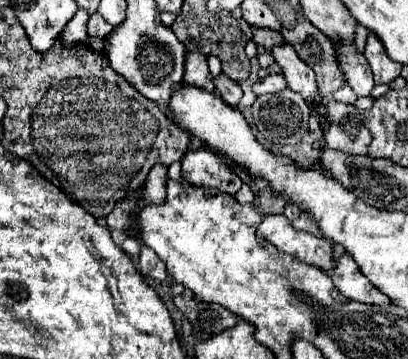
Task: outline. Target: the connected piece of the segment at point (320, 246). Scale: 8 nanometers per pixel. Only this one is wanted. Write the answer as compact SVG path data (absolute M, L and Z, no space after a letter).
M284 214L266 216L260 222L260 234L264 234L280 252L294 256L300 262L312 264L330 272L334 268L334 246L326 238L318 238L310 232L292 228Z

